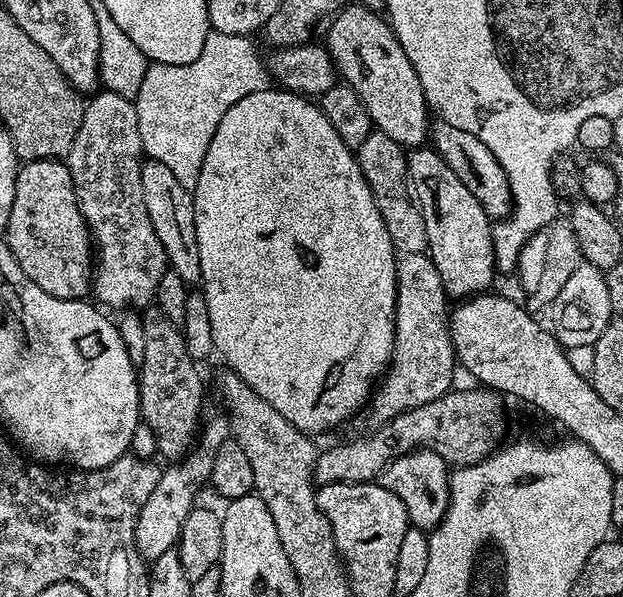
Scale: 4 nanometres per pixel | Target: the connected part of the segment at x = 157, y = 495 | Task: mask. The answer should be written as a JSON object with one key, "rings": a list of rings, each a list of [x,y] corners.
{"rings":[[[218,413],[204,420],[200,424],[199,434],[196,436],[196,446],[184,457],[170,462],[159,477],[159,485],[147,497],[143,509],[139,509],[139,517],[135,521],[135,545],[142,559],[152,561],[163,557],[163,553],[174,550],[181,538],[183,521],[193,512],[197,495],[197,482],[208,481],[211,477],[211,465],[215,461],[215,453],[219,445],[223,445],[231,437],[228,418]]]}

